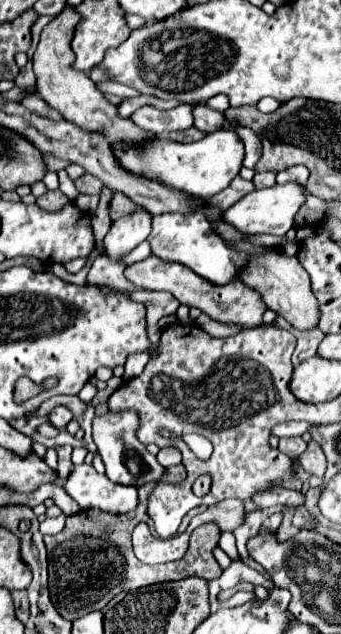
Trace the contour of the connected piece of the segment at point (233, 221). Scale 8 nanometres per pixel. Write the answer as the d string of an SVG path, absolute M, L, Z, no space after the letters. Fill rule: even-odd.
M296 183L274 185L270 189L256 189L256 191L248 193L246 197L242 197L240 201L236 201L232 207L228 207L222 213L222 221L232 225L234 229L238 229L240 233L270 233L270 235L284 237L288 233L288 229L292 227L294 215L298 213L300 205L304 203L302 191L304 191L304 187L296 185Z

